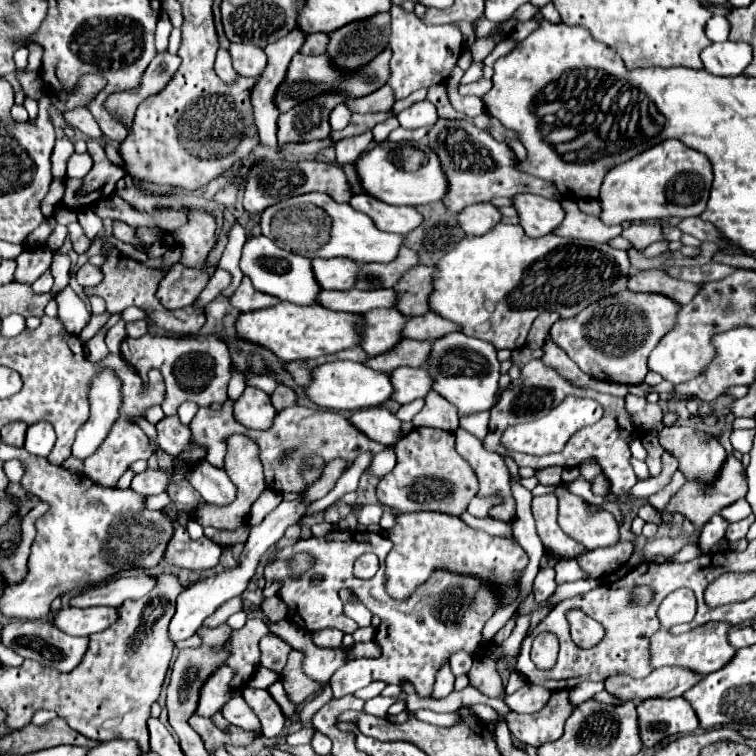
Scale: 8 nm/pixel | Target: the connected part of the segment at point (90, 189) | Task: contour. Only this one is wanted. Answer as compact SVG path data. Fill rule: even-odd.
M88 140L86 144L88 144L88 152L94 158L94 168L82 180L74 180L74 178L64 180L66 192L60 200L60 206L66 210L80 210L106 198L106 188L108 194L114 194L116 182L124 176L124 170L114 166L106 158L106 152L98 140Z

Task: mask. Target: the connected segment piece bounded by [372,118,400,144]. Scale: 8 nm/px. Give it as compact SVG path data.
M386 118L384 122L380 122L380 124L376 124L374 128L372 128L372 134L374 134L374 142L382 142L382 140L386 140L388 138L388 134L392 132L392 130L396 130L400 124L398 124L398 120L396 118Z

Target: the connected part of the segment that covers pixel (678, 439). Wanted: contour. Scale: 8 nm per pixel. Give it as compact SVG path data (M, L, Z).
M668 426L658 434L658 440L680 462L680 470L702 484L714 480L726 458L726 450L716 436L690 426Z

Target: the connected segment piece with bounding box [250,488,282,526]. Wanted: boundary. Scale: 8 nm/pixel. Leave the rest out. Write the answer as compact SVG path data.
M266 488L258 500L252 504L252 512L250 512L250 524L258 524L268 512L272 512L282 500L282 494L280 492L274 492L272 488Z

